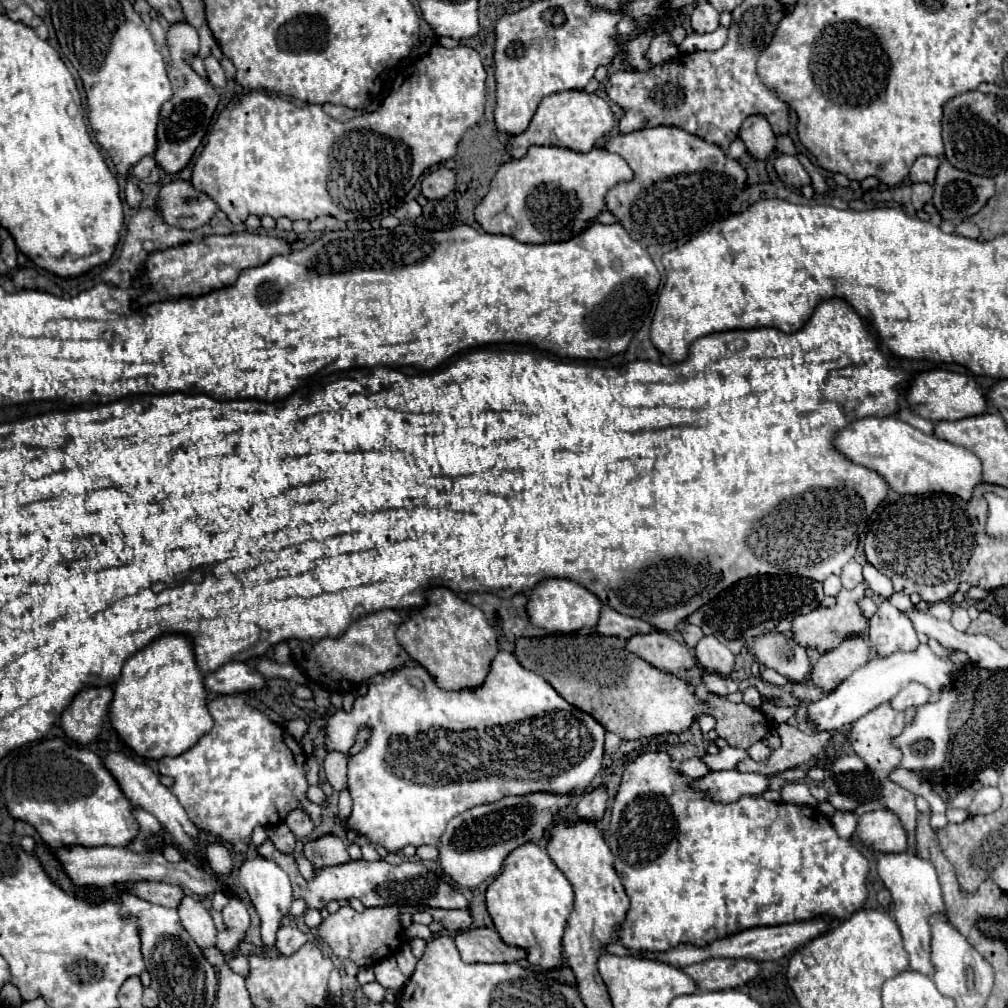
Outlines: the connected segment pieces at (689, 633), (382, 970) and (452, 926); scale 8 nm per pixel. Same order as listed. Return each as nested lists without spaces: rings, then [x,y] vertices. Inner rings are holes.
[[[682,625],[680,627],[680,633],[682,633],[682,637],[684,637],[684,641],[686,641],[688,647],[694,647],[704,637],[702,629],[696,627],[696,625]]]
[[[388,957],[388,959],[382,959],[380,963],[376,963],[374,971],[376,971],[376,981],[384,987],[400,991],[404,987],[404,983],[408,983],[408,977],[402,975],[394,957]]]
[[[434,909],[434,921],[442,923],[450,933],[460,933],[460,931],[468,931],[472,927],[472,915],[470,911],[446,911],[446,909]]]

